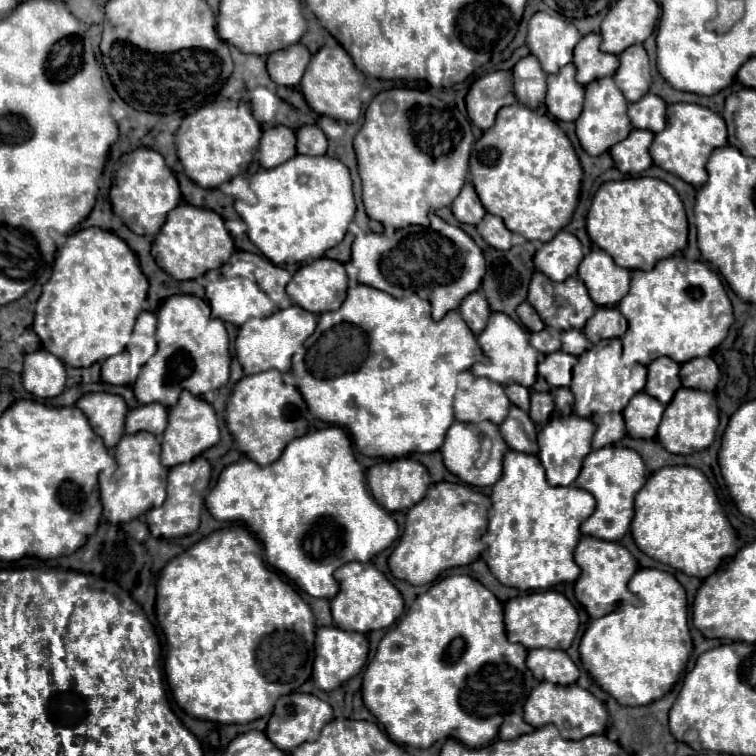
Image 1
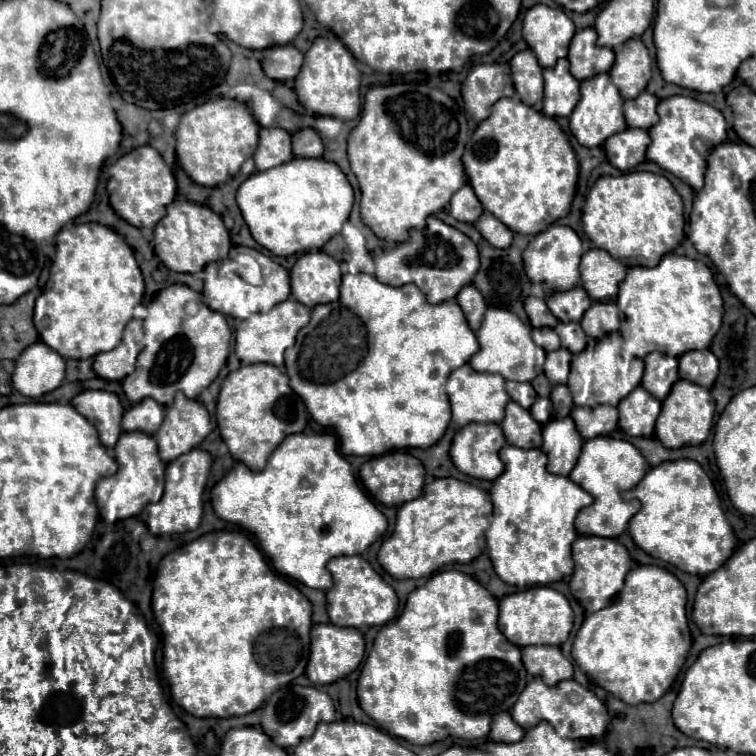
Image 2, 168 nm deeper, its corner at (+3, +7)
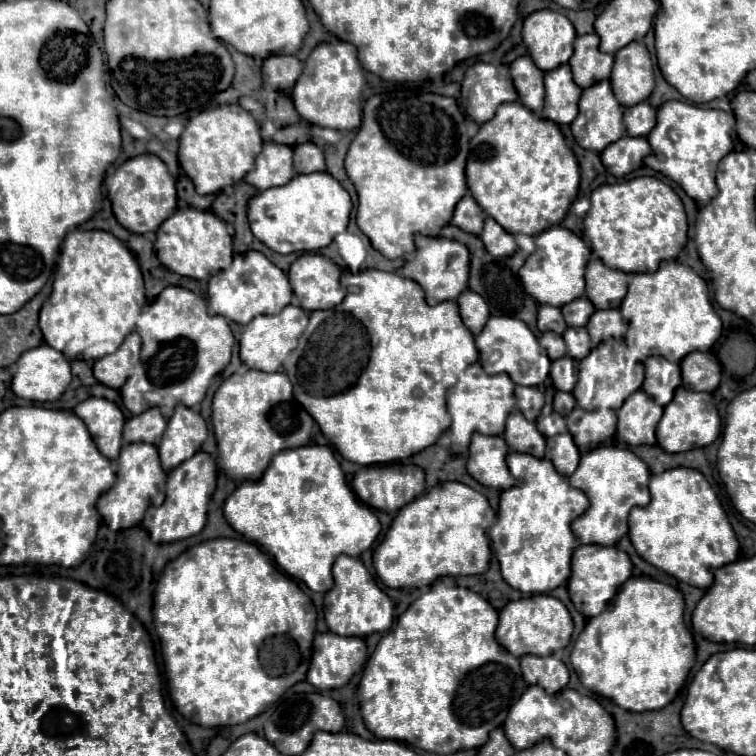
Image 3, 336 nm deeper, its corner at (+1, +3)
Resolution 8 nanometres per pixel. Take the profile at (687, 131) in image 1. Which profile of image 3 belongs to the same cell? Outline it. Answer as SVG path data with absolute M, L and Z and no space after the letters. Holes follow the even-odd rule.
M665 101L657 109L657 125L649 133L651 155L643 159L643 163L671 181L679 183L683 191L699 205L707 205L719 189L715 187L717 163L723 155L733 150L733 134L735 117L732 112L721 109L705 109L683 101Z

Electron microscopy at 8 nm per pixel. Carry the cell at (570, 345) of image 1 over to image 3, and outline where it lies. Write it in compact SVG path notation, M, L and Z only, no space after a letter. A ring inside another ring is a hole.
M569 327L565 333L563 333L563 339L567 343L567 357L569 359L575 359L575 361L581 361L589 355L591 351L591 339L587 335L587 329L585 327Z

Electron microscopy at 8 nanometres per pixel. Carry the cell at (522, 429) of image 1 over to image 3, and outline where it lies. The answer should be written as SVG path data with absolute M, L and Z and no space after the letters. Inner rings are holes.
M513 411L507 417L507 427L503 433L511 451L529 453L533 457L543 457L545 453L545 437L537 431L535 423L527 421L519 411Z

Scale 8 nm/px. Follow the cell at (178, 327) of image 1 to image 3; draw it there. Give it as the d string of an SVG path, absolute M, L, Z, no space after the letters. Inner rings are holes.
M165 287L161 295L147 305L137 319L137 333L143 339L141 363L143 371L135 371L119 389L123 405L139 415L149 407L159 407L165 419L173 415L177 403L199 407L211 379L231 361L233 333L221 315L207 315L207 303L183 287Z

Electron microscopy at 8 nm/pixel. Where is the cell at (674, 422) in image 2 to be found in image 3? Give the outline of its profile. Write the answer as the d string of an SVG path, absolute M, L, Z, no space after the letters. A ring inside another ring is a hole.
M679 387L675 391L673 401L665 407L663 417L659 421L657 443L667 453L681 453L681 451L689 451L693 447L711 445L719 437L719 431L721 431L721 419L719 419L713 395Z

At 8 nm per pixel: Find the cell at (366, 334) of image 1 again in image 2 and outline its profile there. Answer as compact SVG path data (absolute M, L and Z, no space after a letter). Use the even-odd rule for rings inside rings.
M343 275L341 295L335 303L313 307L311 321L297 333L297 343L285 351L285 367L293 391L303 399L311 417L335 429L343 455L377 457L389 451L435 445L449 421L451 407L445 391L447 377L453 369L465 365L479 351L475 333L457 307L457 301L429 305L423 291L413 283L389 287L373 275Z

